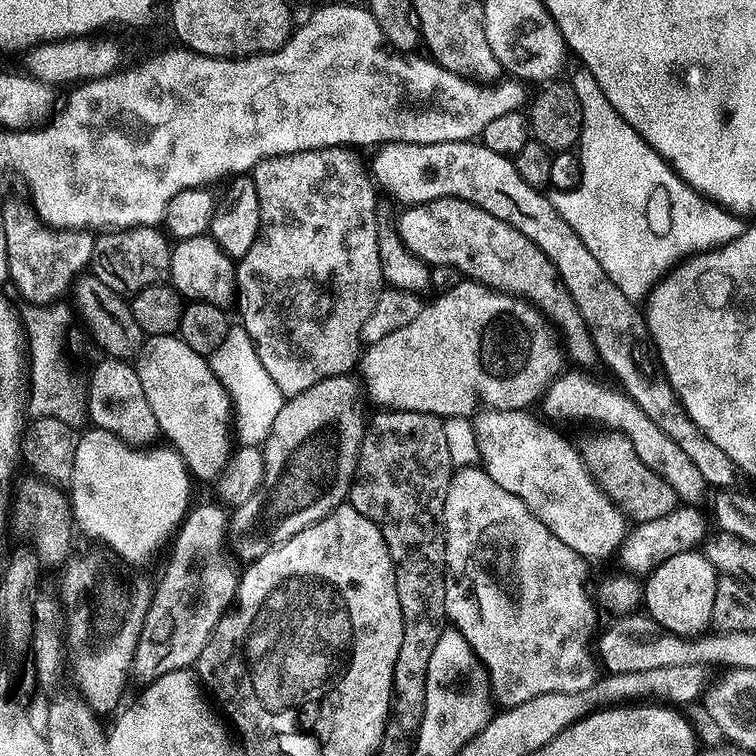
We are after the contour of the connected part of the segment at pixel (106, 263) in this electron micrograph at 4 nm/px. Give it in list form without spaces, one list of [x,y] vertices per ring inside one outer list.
[[[141,226],[108,230],[95,237],[90,272],[106,286],[110,286],[110,290],[128,298],[141,292],[146,286],[165,283],[169,279],[171,257],[169,237],[159,227]]]

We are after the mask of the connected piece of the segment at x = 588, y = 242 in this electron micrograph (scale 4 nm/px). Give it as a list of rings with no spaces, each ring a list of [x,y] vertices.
[[[579,70],[570,79],[570,85],[578,96],[581,106],[582,124],[578,143],[578,155],[582,174],[580,185],[570,191],[552,188],[547,198],[558,210],[560,217],[582,238],[582,246],[598,258],[598,266],[606,270],[606,278],[634,302],[647,297],[657,283],[681,260],[698,252],[709,252],[711,248],[721,248],[723,244],[734,242],[744,233],[745,221],[734,212],[695,192],[686,181],[659,156],[645,140],[610,106],[610,98],[602,94],[598,86],[598,76],[592,70]]]

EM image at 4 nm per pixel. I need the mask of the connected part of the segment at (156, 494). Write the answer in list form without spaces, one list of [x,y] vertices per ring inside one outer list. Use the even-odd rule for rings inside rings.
[[[95,426],[89,429],[77,439],[74,450],[72,520],[80,520],[86,535],[100,536],[100,540],[112,544],[112,549],[124,552],[128,560],[148,561],[152,548],[188,515],[193,503],[193,477],[171,447],[133,446],[112,432]]]

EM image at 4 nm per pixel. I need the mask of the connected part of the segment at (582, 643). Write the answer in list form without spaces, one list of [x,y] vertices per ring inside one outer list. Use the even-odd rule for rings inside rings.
[[[469,466],[457,471],[455,475],[453,475],[452,481],[450,482],[450,490],[446,490],[446,506],[444,507],[444,566],[447,579],[450,581],[448,585],[448,597],[446,598],[446,614],[448,615],[447,623],[451,625],[451,627],[456,628],[457,631],[462,634],[462,638],[464,638],[471,646],[477,659],[483,664],[485,671],[488,672],[488,683],[490,685],[492,699],[501,709],[513,708],[522,702],[530,702],[530,698],[538,698],[538,694],[578,694],[582,690],[590,690],[590,686],[596,683],[598,679],[598,671],[596,672],[597,661],[594,658],[594,661],[592,661],[591,656],[588,654],[588,638],[592,634],[592,623],[596,620],[596,612],[598,613],[598,608],[593,602],[593,599],[589,596],[589,593],[588,596],[586,594],[586,588],[584,586],[586,568],[584,565],[586,565],[586,560],[583,556],[578,555],[574,550],[566,546],[564,542],[560,542],[558,538],[556,538],[554,534],[552,534],[550,530],[548,530],[546,526],[544,526],[542,522],[540,522],[538,518],[527,509],[526,503],[522,502],[522,499],[515,497],[514,494],[510,494],[509,491],[498,486],[498,483],[494,482],[493,478],[490,478],[481,467]]]

